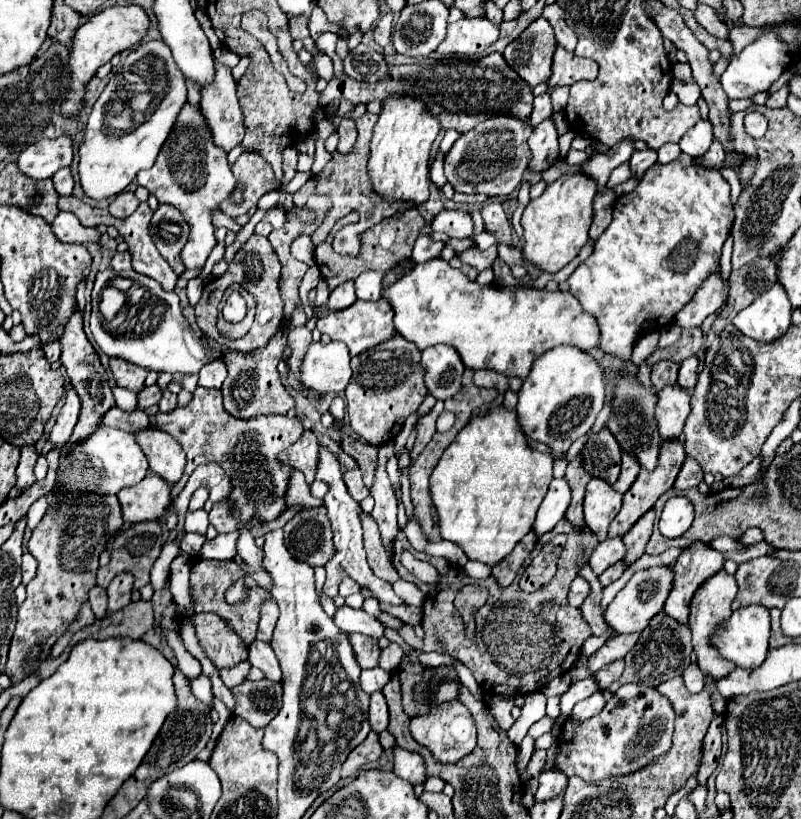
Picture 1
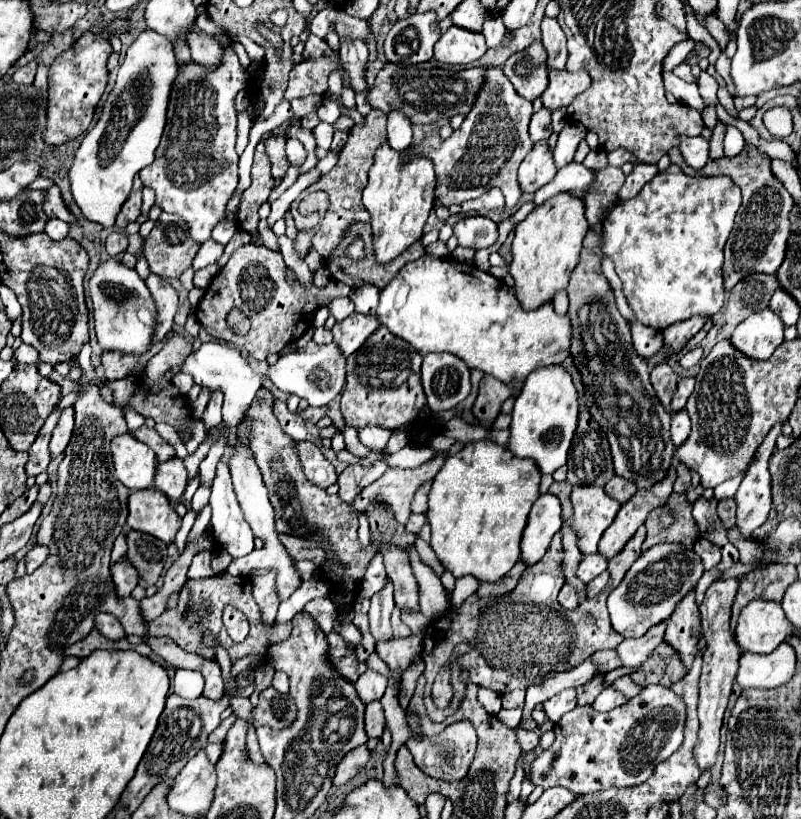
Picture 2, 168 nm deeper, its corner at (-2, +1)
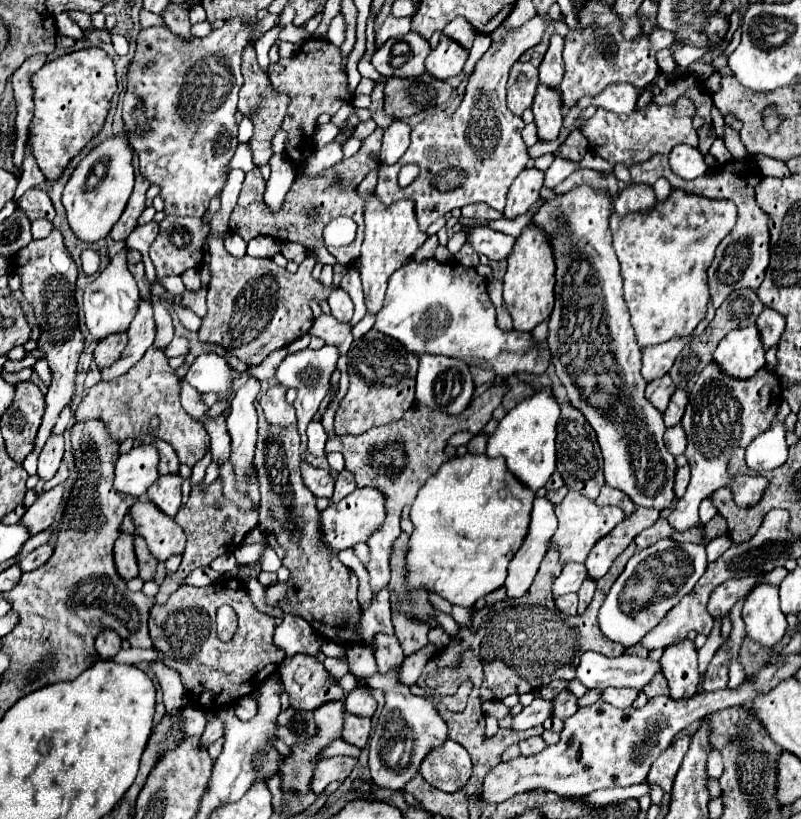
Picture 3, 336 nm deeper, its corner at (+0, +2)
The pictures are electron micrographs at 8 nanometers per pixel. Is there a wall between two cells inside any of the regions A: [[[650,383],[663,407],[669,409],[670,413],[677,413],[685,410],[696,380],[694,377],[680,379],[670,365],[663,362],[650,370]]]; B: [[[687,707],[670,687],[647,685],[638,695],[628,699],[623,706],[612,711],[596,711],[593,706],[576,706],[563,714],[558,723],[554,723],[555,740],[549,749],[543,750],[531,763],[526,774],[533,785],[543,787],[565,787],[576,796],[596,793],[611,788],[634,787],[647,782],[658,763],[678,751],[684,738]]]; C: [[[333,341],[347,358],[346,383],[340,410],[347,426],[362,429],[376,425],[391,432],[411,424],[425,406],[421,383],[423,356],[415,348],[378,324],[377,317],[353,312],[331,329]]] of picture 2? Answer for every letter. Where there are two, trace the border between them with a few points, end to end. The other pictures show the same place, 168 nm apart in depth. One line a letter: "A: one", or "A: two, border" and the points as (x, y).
A: two, border (680, 379), (672, 394), (669, 408)
B: one
C: two, border (378, 324), (377, 328), (358, 349), (346, 357)

